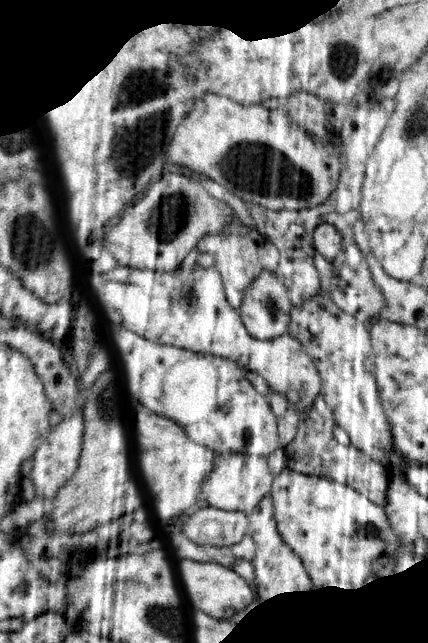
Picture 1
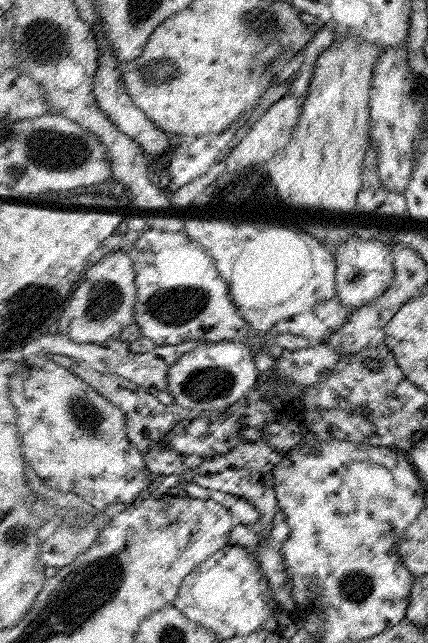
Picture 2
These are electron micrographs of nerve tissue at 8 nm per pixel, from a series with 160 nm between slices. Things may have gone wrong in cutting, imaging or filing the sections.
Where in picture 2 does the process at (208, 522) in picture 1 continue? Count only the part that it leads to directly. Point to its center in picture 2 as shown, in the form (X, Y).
(364, 329)

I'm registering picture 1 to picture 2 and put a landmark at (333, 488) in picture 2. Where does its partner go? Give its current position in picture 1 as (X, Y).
(413, 373)

